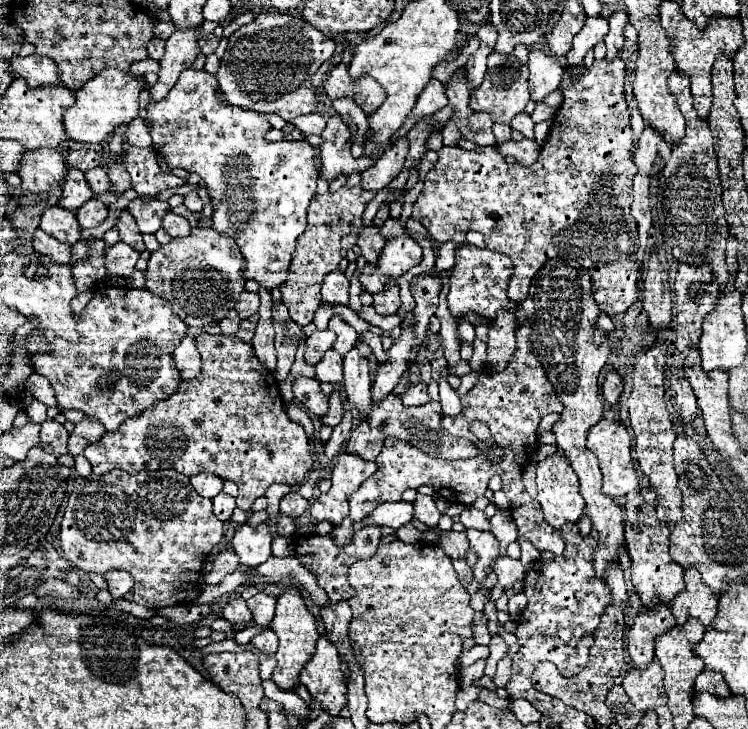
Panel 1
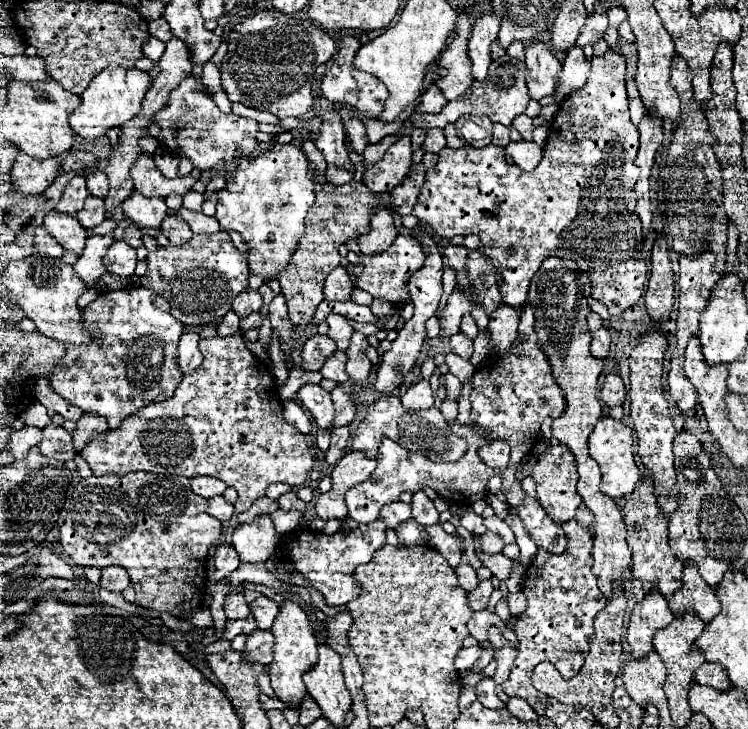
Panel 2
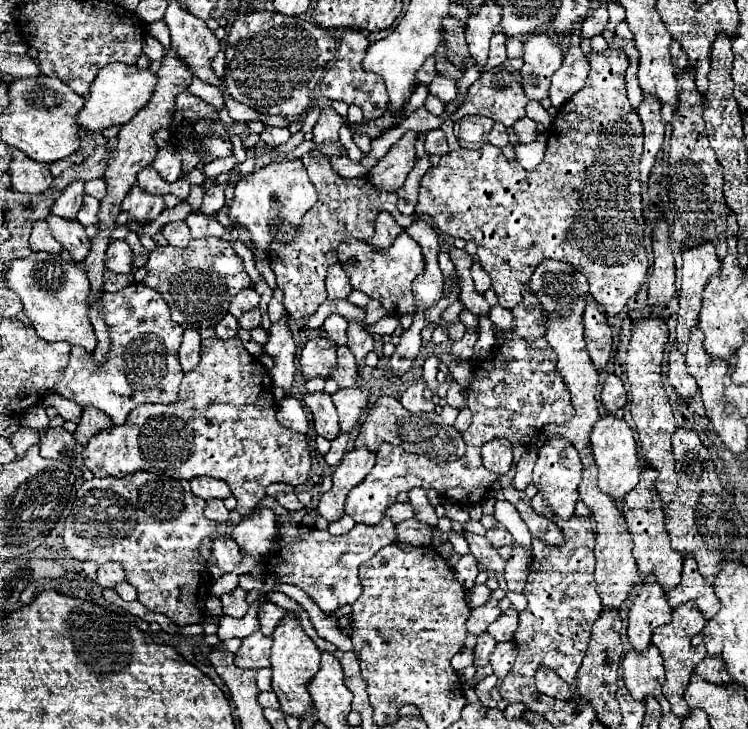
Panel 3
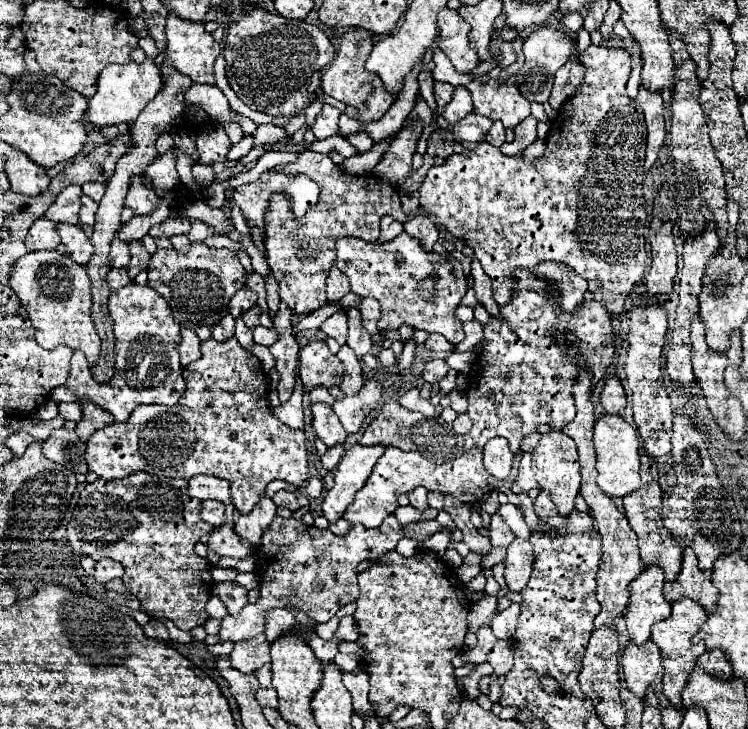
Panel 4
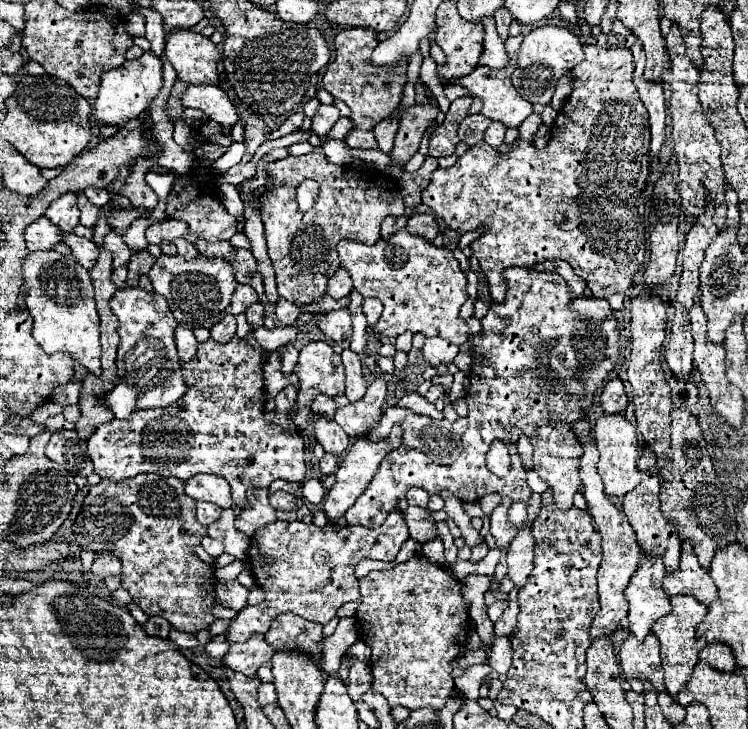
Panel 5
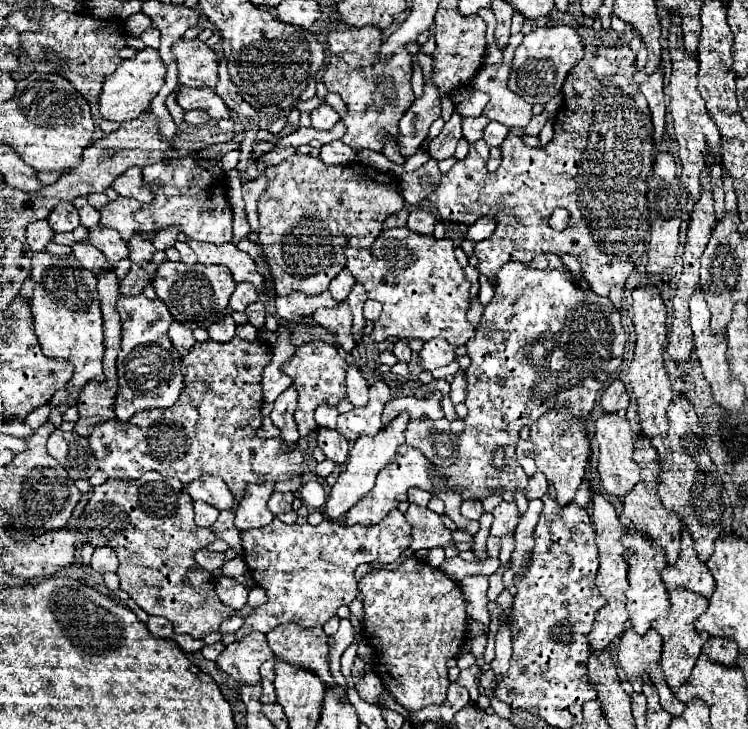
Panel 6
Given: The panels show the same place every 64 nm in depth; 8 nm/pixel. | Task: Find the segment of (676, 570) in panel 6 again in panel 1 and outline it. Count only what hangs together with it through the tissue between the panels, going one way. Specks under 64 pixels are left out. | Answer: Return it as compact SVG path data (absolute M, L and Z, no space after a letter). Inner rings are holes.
M696 568L684 570L684 582L686 588L680 594L676 594L676 598L670 602L670 610L676 616L676 622L684 624L690 616L694 616L706 628L710 628L718 614L716 594L702 582Z

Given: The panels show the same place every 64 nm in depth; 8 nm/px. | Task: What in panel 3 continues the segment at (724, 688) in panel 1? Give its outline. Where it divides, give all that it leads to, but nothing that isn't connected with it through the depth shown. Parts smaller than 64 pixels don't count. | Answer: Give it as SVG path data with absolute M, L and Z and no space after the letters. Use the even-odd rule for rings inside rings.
M706 656L704 660L700 660L696 664L696 670L694 672L696 674L702 674L704 680L714 682L714 684L728 684L730 682L730 676L728 676L728 670L726 670L724 660L714 658L714 656Z

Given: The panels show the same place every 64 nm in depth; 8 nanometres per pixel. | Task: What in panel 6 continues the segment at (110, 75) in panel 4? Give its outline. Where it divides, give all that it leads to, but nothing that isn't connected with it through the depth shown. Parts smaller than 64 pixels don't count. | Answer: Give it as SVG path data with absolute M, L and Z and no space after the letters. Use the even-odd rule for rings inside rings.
M144 48L134 58L122 60L112 76L106 76L104 88L100 94L100 114L106 120L114 120L114 122L134 120L144 110L148 110L150 102L154 100L154 96L162 88L164 80L166 80L166 64L162 62L158 50Z

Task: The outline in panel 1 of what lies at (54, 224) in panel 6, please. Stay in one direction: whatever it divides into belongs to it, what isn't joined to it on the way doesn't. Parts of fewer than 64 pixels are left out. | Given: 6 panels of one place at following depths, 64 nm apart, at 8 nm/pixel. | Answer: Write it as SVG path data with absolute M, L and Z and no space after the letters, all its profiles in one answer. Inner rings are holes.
M70 170L66 174L66 182L64 182L64 190L62 190L62 198L60 198L60 208L66 210L80 210L84 202L88 202L92 198L92 190L84 178L84 172L80 170Z

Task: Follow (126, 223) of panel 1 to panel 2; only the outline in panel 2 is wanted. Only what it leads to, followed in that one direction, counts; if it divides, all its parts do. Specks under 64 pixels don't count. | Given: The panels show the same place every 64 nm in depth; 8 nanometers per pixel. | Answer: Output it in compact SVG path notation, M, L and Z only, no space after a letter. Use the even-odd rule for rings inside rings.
M132 224L130 228L124 230L124 240L136 250L138 260L144 260L144 258L148 256L148 250L146 250L144 244L142 244L142 232L136 228L136 224Z

